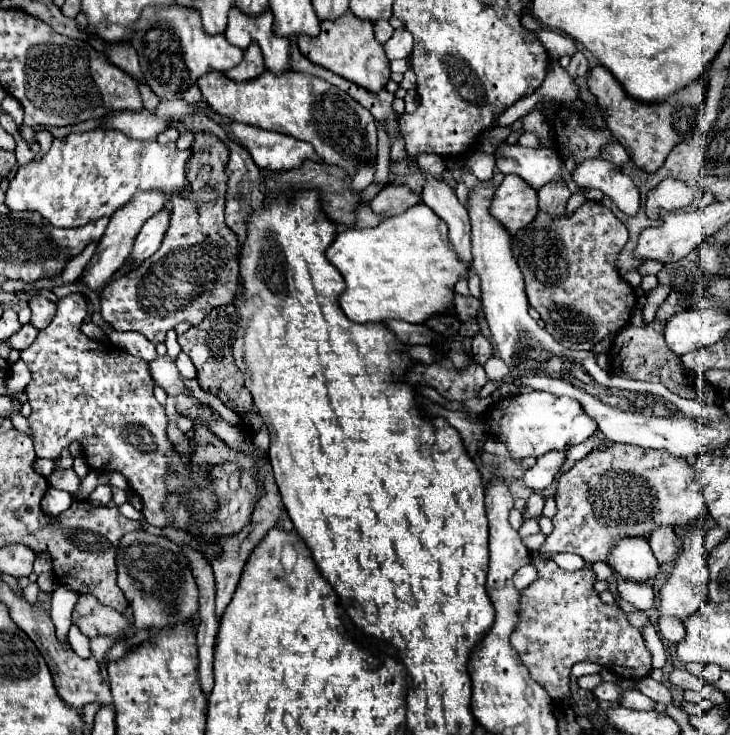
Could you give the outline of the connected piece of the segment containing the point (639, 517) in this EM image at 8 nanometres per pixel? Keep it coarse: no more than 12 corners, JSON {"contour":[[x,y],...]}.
{"contour":[[606,441],[558,477],[534,557],[708,517],[684,459]]}

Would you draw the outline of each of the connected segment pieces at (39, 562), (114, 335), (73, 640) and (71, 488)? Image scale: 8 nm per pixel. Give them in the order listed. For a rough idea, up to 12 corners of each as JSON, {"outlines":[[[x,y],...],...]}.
{"outlines":[[[36,555],[34,573],[52,573],[52,557]],[[102,327],[110,341],[144,361],[154,359],[156,347],[140,333]],[[78,625],[68,631],[68,643],[80,657],[90,657],[90,639]],[[54,469],[50,485],[72,495],[78,493],[80,479],[72,469]]]}

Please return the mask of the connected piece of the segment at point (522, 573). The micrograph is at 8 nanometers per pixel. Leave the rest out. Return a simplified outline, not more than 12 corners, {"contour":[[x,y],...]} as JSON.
{"contour":[[526,563],[514,575],[518,591],[538,579],[534,563]]}

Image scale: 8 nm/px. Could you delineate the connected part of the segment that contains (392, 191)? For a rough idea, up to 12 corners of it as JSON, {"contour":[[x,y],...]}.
{"contour":[[386,185],[370,209],[380,217],[404,213],[420,201],[404,185]]}

